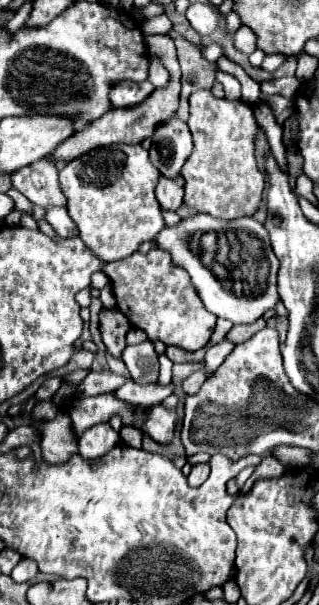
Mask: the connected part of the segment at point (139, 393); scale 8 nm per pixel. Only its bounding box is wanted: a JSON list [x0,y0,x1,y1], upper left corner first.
[113,381,173,407]

